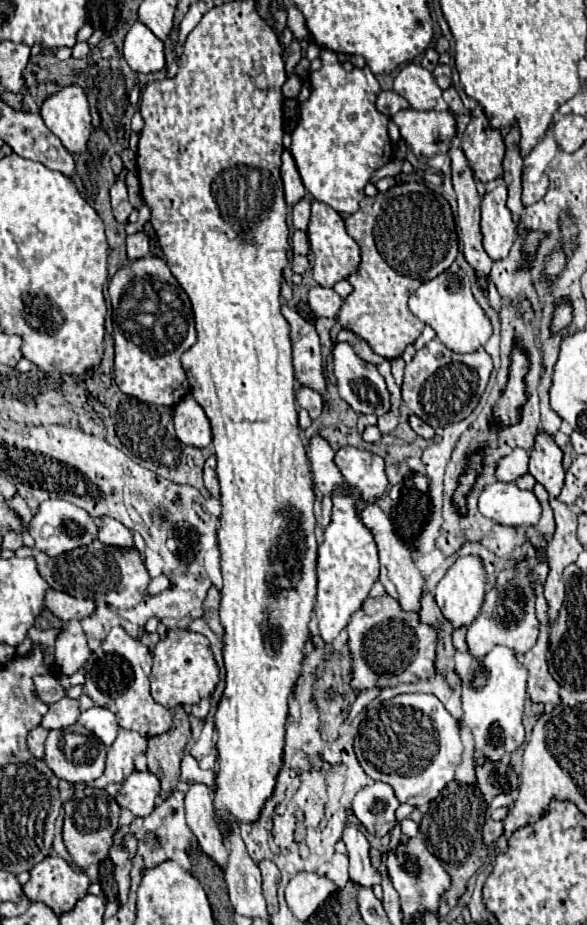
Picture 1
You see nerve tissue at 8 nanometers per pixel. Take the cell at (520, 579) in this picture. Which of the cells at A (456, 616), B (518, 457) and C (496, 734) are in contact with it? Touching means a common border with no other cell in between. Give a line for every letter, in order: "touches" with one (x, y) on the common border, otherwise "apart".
A: touches (480, 607)
B: apart
C: touches (495, 646)

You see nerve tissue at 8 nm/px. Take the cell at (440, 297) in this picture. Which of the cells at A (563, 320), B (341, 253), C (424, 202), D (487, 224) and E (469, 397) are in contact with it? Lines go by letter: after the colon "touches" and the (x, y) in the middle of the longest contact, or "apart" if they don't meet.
A: apart
B: apart
C: touches (417, 288)
D: apart
E: touches (455, 350)

